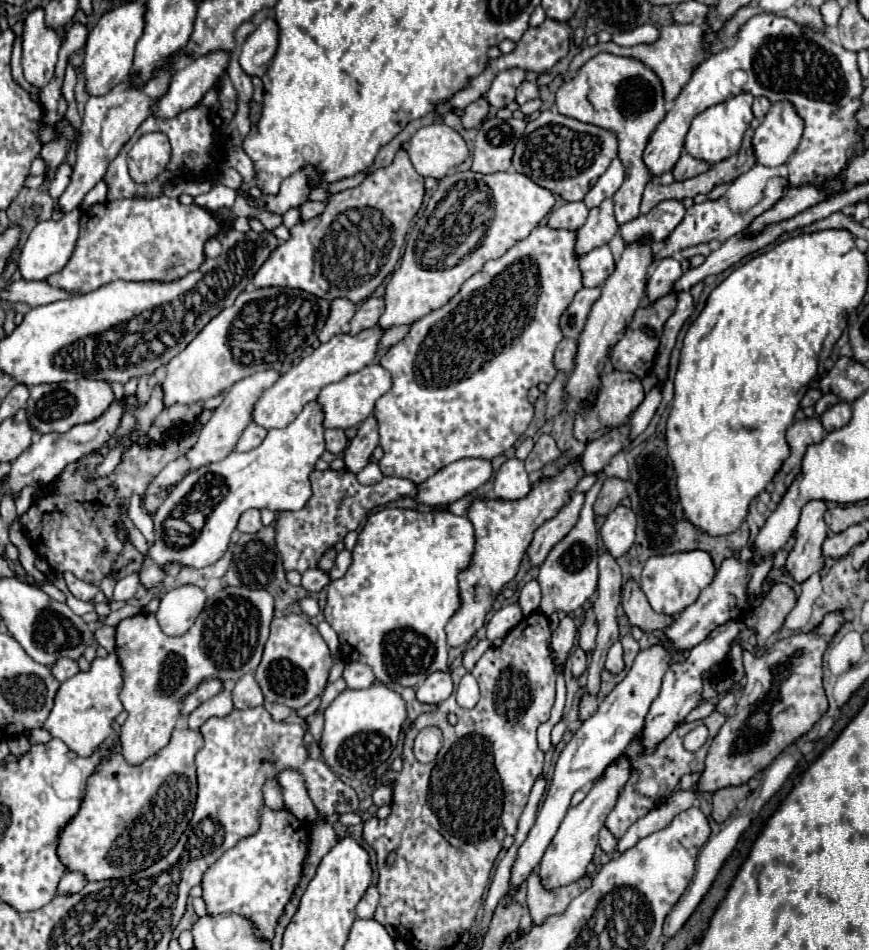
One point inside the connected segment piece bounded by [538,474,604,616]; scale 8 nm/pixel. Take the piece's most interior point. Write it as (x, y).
(568, 576)

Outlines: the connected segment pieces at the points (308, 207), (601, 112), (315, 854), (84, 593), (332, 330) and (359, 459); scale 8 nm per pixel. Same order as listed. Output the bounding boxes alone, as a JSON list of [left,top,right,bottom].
[[300,202,324,220],[556,52,666,224],[290,816,336,900],[64,572,100,602],[318,298,356,342],[342,414,378,472]]

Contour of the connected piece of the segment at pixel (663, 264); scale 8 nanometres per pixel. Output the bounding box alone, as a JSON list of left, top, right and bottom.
[646,258,682,302]

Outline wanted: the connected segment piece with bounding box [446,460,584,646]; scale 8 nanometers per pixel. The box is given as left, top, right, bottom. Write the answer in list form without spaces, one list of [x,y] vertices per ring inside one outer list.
[[[580,460],[566,464],[556,476],[542,476],[530,488],[530,492],[520,500],[498,500],[498,498],[474,498],[468,508],[468,520],[474,526],[474,554],[470,560],[470,568],[458,572],[458,588],[460,588],[460,608],[448,620],[446,634],[450,646],[466,644],[478,628],[484,626],[484,616],[492,608],[500,588],[508,584],[526,554],[528,544],[532,542],[532,534],[546,520],[554,518],[568,502],[570,492],[576,488],[578,480],[584,476],[584,468]]]

